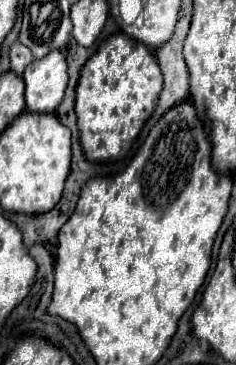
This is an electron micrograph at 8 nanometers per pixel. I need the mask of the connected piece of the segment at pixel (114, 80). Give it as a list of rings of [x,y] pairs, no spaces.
[[[124,33],[108,37],[86,61],[76,87],[76,117],[82,151],[88,161],[122,159],[144,123],[156,109],[162,91],[162,71],[154,53]]]

